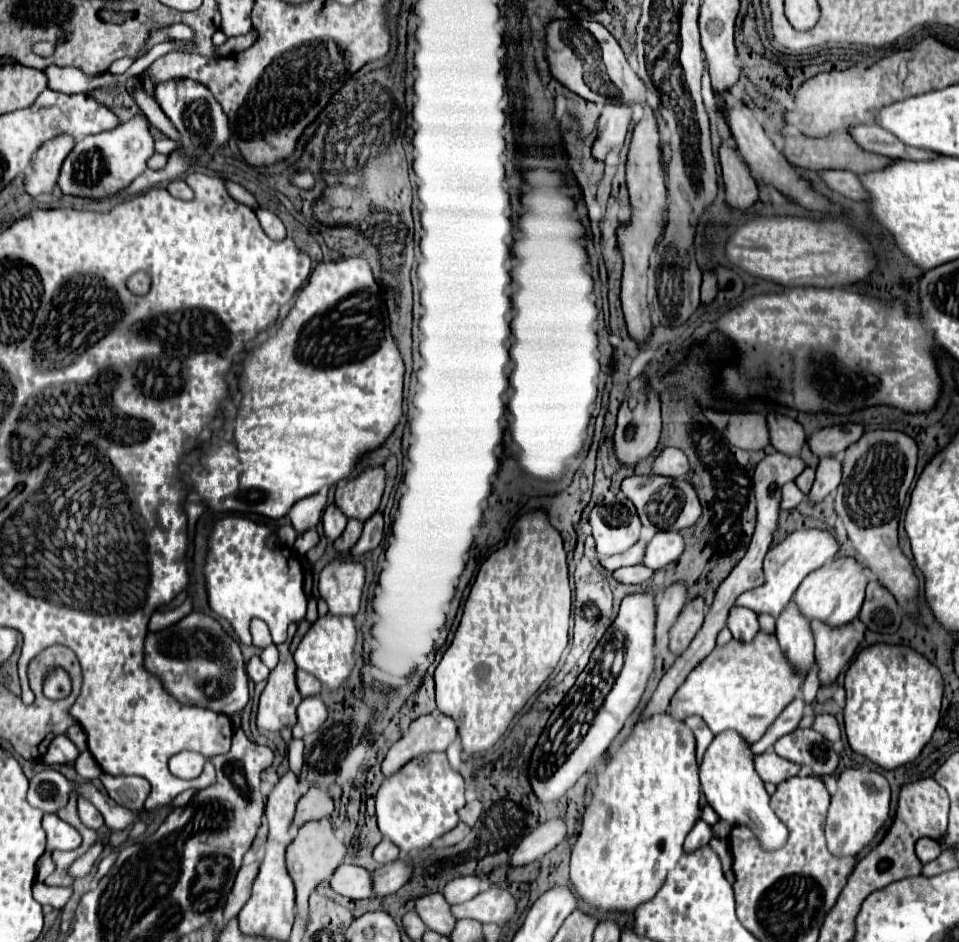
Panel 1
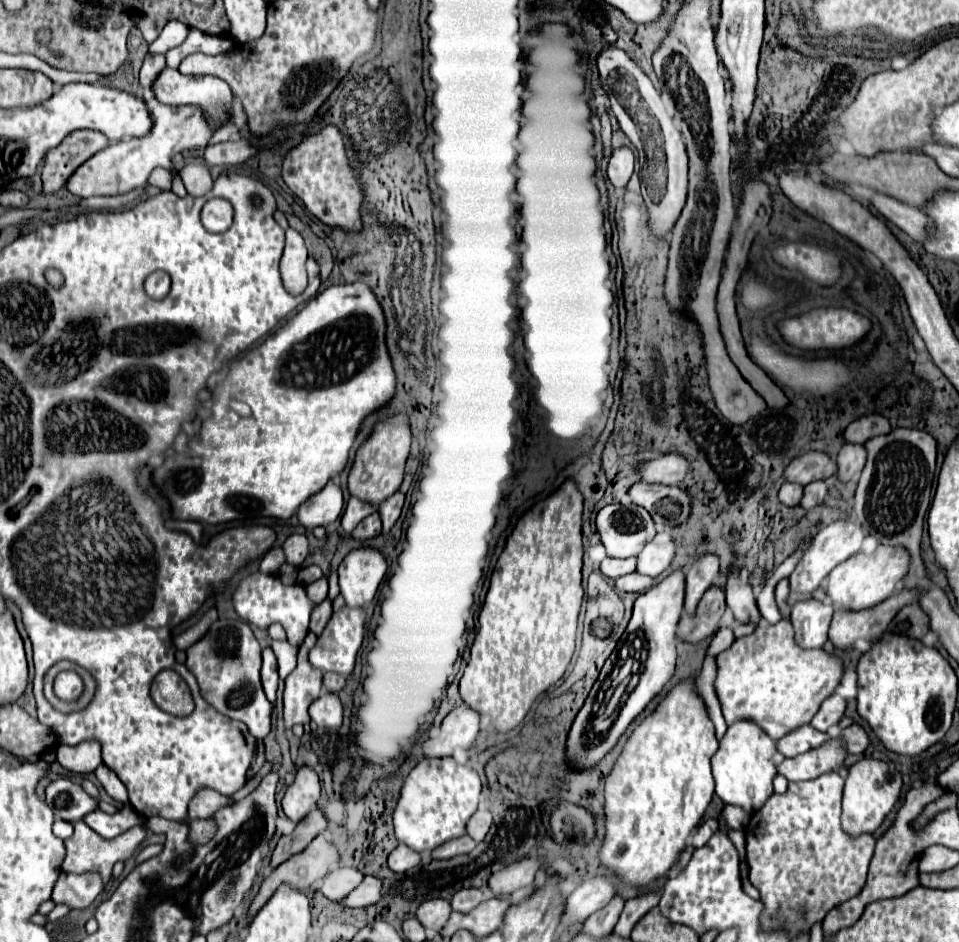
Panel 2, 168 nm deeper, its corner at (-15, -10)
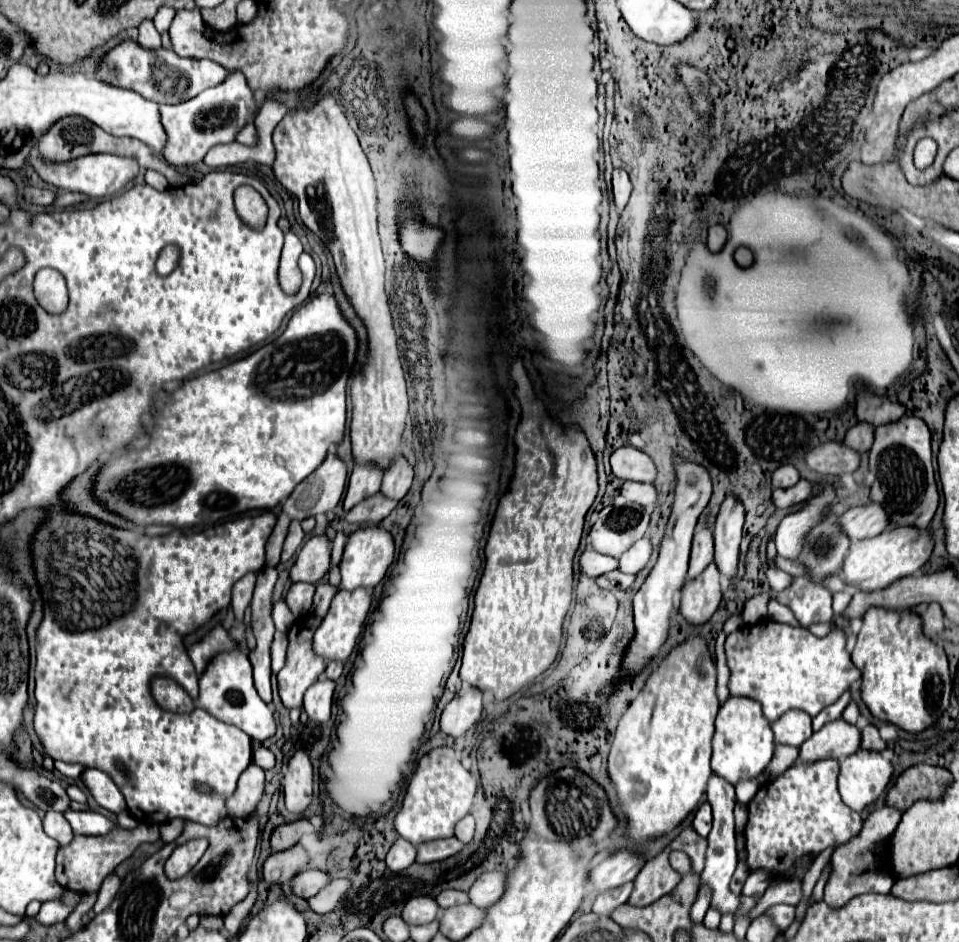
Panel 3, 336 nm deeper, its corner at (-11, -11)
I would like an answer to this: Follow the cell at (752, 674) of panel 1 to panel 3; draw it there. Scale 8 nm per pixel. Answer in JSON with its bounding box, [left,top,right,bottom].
[726,621,860,721]

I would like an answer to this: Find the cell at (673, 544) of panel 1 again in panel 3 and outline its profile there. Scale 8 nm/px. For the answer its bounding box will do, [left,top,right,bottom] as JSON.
[618,539,652,573]

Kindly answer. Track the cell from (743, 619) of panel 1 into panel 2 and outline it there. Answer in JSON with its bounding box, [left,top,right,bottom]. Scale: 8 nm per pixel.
[726,570,762,626]

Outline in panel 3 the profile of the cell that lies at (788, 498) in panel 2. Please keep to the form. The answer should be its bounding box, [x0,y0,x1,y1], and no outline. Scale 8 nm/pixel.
[772,465,800,489]

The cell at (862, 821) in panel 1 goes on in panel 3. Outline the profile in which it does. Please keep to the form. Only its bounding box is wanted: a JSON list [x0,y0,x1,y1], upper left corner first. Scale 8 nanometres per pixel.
[838,749,892,813]

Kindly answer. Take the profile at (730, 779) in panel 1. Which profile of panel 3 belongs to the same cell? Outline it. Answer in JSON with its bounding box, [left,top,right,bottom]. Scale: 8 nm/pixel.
[712,697,774,785]

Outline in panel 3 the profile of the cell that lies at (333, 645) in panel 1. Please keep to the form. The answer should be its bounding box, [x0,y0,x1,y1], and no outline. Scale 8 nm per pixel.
[314,587,374,661]

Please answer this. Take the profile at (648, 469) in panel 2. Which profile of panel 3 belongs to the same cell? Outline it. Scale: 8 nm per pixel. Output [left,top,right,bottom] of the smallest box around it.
[610,447,656,483]

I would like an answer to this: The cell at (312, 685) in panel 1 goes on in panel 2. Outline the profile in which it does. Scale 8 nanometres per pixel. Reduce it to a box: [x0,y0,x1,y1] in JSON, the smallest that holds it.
[324,672,344,694]

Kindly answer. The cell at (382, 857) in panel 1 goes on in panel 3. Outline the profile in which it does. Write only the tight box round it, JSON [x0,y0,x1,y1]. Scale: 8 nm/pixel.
[386,839,416,871]

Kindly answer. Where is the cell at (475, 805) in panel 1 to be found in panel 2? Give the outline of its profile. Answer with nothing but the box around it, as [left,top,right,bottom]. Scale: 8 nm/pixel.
[466,810,492,842]

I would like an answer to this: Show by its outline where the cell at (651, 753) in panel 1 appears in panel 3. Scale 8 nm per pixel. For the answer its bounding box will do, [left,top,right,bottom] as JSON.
[608,635,718,841]

